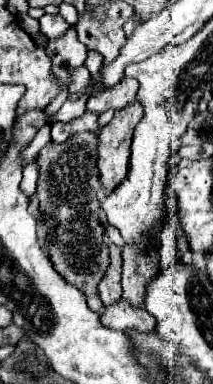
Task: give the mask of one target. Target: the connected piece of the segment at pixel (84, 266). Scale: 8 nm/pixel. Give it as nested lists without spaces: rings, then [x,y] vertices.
[[[78,132],[62,144],[50,142],[40,150],[36,164],[40,172],[34,194],[38,212],[40,216],[50,216],[54,220],[44,244],[50,262],[66,282],[86,296],[90,310],[100,312],[104,304],[98,294],[98,284],[110,266],[110,248],[106,244],[106,228],[102,224],[98,198],[102,184],[96,170],[96,136],[92,132]]]

